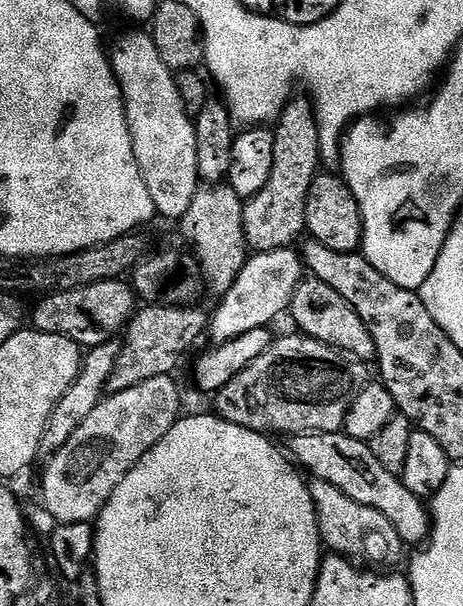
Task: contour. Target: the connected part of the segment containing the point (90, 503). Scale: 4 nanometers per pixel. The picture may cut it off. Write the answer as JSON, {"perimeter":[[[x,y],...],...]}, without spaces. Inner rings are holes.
{"perimeter":[[[173,375],[148,378],[140,382],[140,386],[132,386],[132,390],[109,393],[89,418],[80,422],[80,430],[60,446],[56,455],[45,461],[42,504],[54,522],[97,521],[108,498],[112,498],[112,490],[124,482],[124,474],[128,474],[180,419],[182,396],[174,379]]]}

